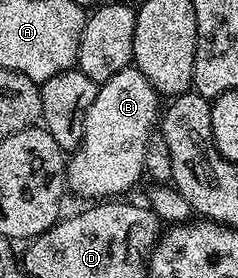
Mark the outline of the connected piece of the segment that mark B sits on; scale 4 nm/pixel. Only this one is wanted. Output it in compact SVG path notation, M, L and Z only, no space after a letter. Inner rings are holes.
M130 67L111 75L111 79L100 82L95 103L87 111L83 139L78 149L72 150L67 161L67 185L81 197L89 199L117 199L136 183L145 173L145 156L149 136L159 121L159 94L149 80L138 69Z

